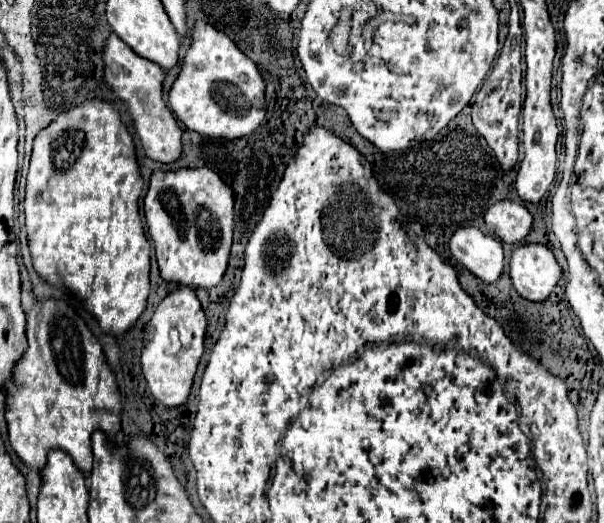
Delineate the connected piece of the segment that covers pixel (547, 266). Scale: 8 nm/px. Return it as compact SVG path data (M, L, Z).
M524 243L512 251L510 279L528 301L544 301L560 281L562 269L552 251L542 243Z

